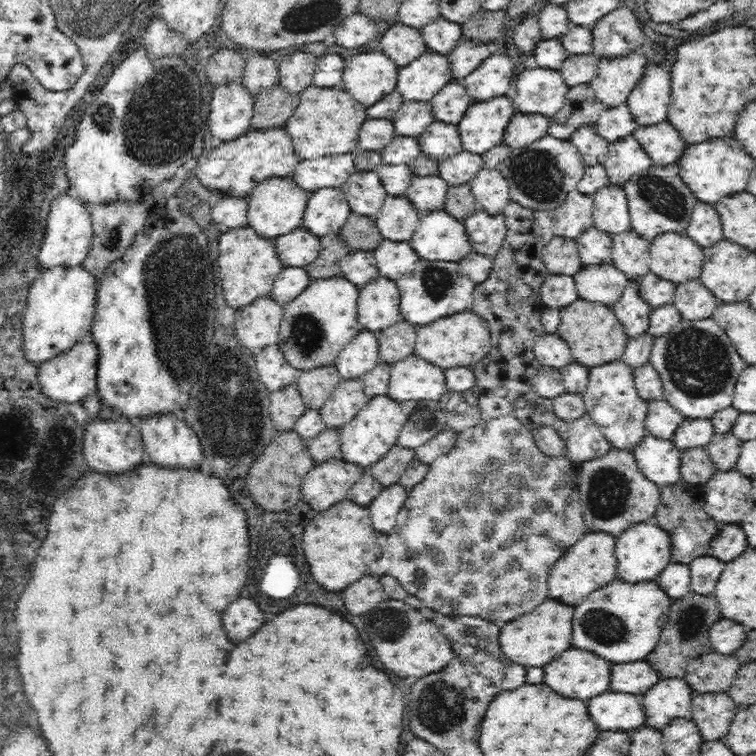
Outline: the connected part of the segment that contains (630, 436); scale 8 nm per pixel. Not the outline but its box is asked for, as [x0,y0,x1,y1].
[583,359,648,451]

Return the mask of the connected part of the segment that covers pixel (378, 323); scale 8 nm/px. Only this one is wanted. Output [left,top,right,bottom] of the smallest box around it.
[357,276,402,334]

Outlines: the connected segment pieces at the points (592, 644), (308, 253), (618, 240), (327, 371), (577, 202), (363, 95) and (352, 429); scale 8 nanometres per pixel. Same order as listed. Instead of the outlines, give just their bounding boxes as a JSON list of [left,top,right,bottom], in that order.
[[572,580,674,662],[274,225,321,267],[611,230,649,281],[296,365,341,409],[553,190,593,239],[341,50,399,106],[340,395,406,471]]

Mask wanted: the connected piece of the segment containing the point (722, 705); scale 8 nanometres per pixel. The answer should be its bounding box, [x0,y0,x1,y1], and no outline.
[691,692,738,741]

